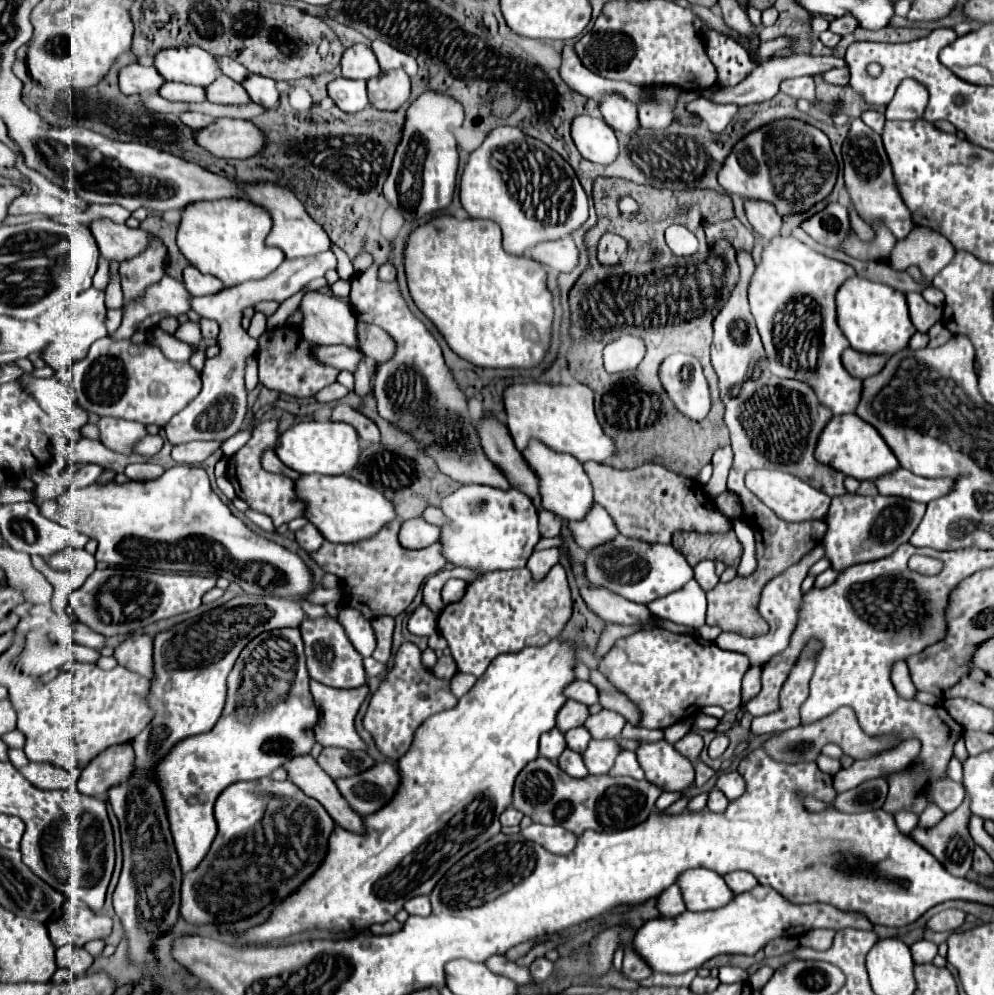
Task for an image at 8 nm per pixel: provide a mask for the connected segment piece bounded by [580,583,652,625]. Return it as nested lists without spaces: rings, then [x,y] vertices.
[[[580,583],[580,595],[588,609],[602,617],[604,621],[620,623],[620,625],[632,625],[632,623],[650,623],[652,613],[646,605],[638,605],[632,601],[626,601],[620,595],[610,593],[608,589],[594,589]]]

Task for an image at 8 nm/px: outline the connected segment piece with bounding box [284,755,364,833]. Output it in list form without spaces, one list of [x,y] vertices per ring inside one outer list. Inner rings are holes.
[[[310,755],[292,757],[290,761],[286,761],[284,769],[288,771],[288,779],[298,785],[306,795],[320,801],[340,827],[356,833],[362,831],[362,817],[350,809],[344,797],[340,797],[336,783],[330,775],[326,775],[326,771],[316,763],[316,759],[312,759]]]

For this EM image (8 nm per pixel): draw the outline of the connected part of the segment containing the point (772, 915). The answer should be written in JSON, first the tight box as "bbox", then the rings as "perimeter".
{"bbox":[634,885,872,973],"perimeter":[[[756,885],[754,889],[734,895],[730,905],[722,909],[692,913],[684,911],[678,917],[656,917],[646,921],[636,937],[634,947],[644,961],[660,973],[686,973],[700,969],[708,959],[718,955],[754,955],[768,941],[778,937],[800,937],[818,927],[828,929],[872,929],[872,923],[862,913],[846,913],[826,903],[794,905],[772,887]]]}

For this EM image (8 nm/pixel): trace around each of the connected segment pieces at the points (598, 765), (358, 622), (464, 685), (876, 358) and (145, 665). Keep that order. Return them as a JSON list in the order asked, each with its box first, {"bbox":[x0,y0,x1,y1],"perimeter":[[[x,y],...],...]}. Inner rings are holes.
[{"bbox":[582,739,618,775],"perimeter":[[[592,739],[586,747],[586,753],[582,753],[582,759],[586,761],[586,769],[590,775],[602,775],[612,769],[616,755],[618,743],[614,739]]]},{"bbox":[336,607,376,657],"perimeter":[[[344,607],[336,621],[340,625],[344,625],[344,631],[346,631],[346,637],[350,639],[350,643],[354,645],[354,649],[362,655],[362,657],[370,657],[372,651],[376,649],[376,637],[374,637],[374,631],[370,627],[370,621],[362,617],[360,611],[356,609],[348,609]]]},{"bbox":[450,673,476,697],"perimeter":[[[456,673],[451,679],[450,688],[452,693],[456,697],[462,697],[470,691],[470,687],[476,683],[476,677],[474,675],[468,675],[468,673]]]},{"bbox":[842,347,888,379],"perimeter":[[[850,347],[842,353],[844,369],[856,379],[872,377],[874,373],[878,373],[886,365],[886,361],[888,361],[886,355],[866,355],[866,353],[854,351]]]},{"bbox":[114,633,152,679],"perimeter":[[[146,633],[128,635],[126,641],[114,647],[114,659],[118,665],[132,669],[146,679],[152,679],[152,637]]]}]

